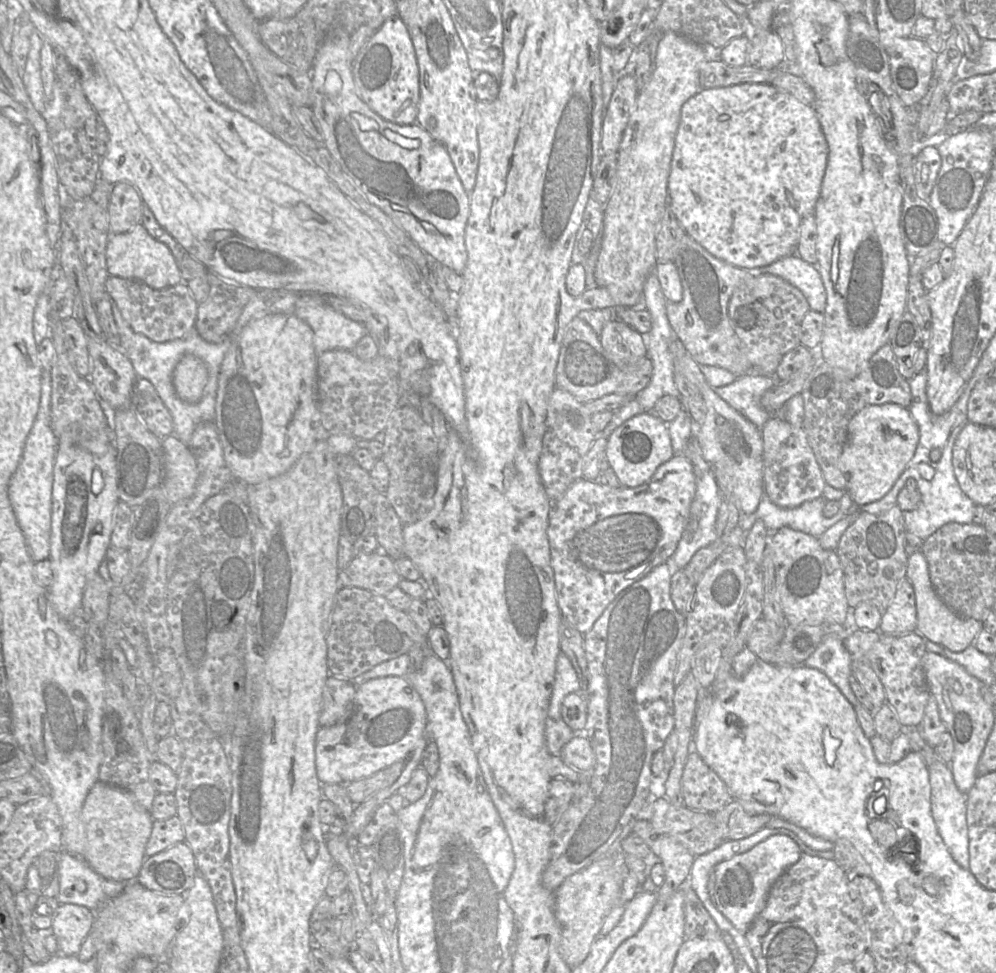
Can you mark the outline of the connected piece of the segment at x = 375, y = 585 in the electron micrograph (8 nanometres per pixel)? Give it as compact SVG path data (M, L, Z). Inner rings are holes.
M380 549L353 557L348 565L338 572L340 587L358 587L379 596L385 596L397 587L401 579L394 560Z

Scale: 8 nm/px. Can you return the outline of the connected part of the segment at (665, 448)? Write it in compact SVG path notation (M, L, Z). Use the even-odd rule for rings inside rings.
M653 412L628 419L607 438L606 458L623 487L634 488L648 482L657 468L673 456L667 423Z

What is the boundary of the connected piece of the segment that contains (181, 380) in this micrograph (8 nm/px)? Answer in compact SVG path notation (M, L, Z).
M187 354L176 365L172 382L179 398L187 403L198 402L208 381L208 368L199 357Z

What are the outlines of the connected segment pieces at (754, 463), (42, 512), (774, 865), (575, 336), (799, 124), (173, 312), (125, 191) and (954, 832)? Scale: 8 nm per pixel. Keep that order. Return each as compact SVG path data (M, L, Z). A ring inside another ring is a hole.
M690 354L674 358L674 373L680 373L693 383L706 406L702 424L696 425L694 440L702 457L714 470L723 470L734 480L734 491L743 514L751 514L757 509L764 494L763 441L761 431L747 418L730 407L707 383L699 365Z
M42 369L38 413L27 437L18 468L9 483L10 504L34 562L48 559L50 555L53 469L57 452L57 439L51 424L51 393L51 371Z
M777 834L742 854L718 863L708 880L708 893L713 905L739 932L745 934L763 910L772 885L801 855L802 851L793 839Z
M578 316L567 325L555 368L555 385L573 395L580 403L609 394L635 396L650 382L652 363L648 357L630 367L619 367L603 349L599 337L589 324Z
M743 83L726 87L701 89L682 106L668 179L668 203L685 233L714 257L744 270L757 270L781 258L796 254L800 224L807 214L813 214L820 194L828 162L828 144L812 105L806 105L793 95L769 83Z
M109 275L105 288L132 330L152 341L162 343L183 338L195 326L198 303L185 282L154 289L141 281Z
M127 182L112 184L108 205L110 233L124 233L140 223L142 199L138 190Z
M936 756L928 767L931 787L931 813L938 833L955 862L962 868L969 869L966 795L957 788L949 764Z

